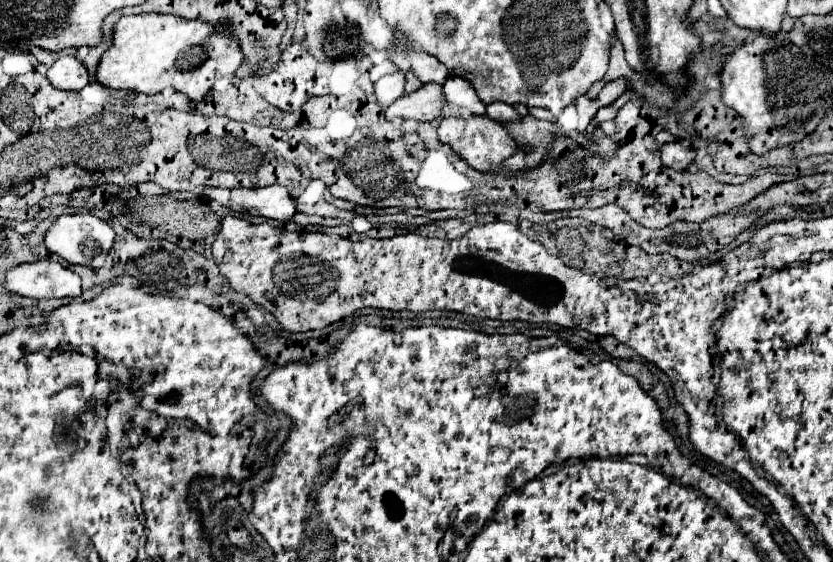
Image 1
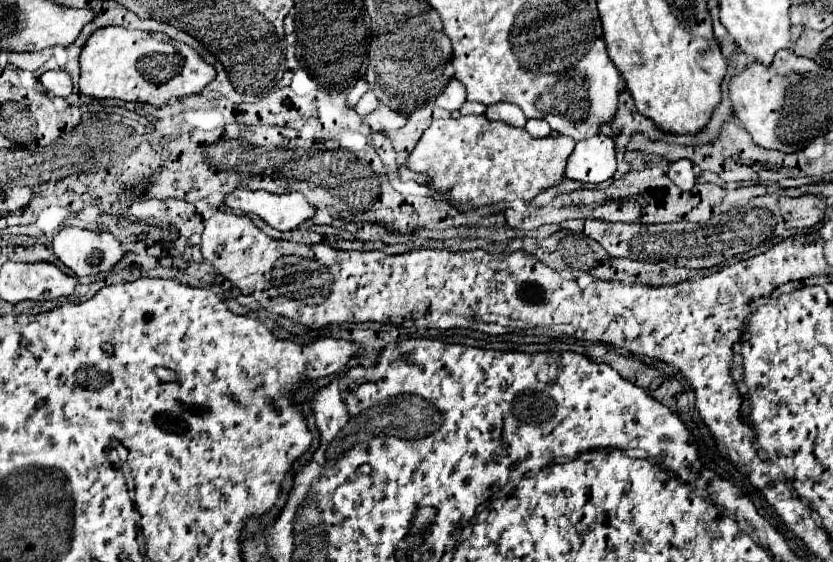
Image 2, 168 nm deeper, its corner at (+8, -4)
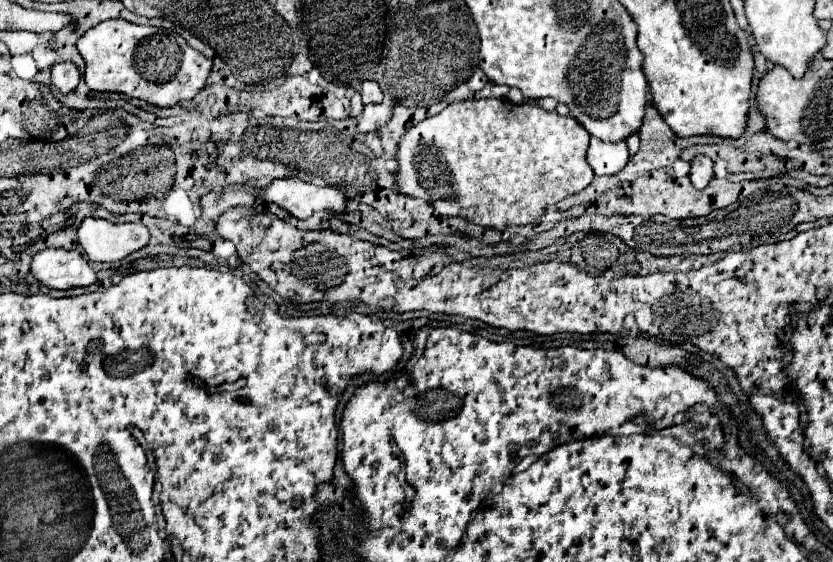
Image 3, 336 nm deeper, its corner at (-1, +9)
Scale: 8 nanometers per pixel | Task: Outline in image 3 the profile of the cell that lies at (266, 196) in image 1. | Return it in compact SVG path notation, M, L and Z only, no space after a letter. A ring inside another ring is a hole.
M299 178L273 180L267 188L261 188L261 198L287 210L299 220L307 220L315 212L345 210L345 196L333 186L315 186Z

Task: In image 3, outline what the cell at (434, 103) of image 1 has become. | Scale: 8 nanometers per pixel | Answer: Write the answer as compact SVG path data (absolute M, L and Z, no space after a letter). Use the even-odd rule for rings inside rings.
M375 104L375 106L365 106L363 116L357 124L357 130L367 134L367 132L377 132L383 124L387 124L391 120L391 112L393 106L385 106L385 104Z

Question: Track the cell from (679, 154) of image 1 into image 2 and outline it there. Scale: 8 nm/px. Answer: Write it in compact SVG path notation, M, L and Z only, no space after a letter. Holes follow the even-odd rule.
M686 159L670 163L668 165L668 173L666 173L682 191L690 191L696 183L696 175L694 175L694 165Z

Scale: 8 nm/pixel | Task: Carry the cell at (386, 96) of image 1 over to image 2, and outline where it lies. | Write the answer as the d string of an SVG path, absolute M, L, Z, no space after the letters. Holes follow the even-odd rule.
M366 91L366 93L362 95L362 99L358 101L358 105L356 105L356 113L358 113L358 115L368 115L368 113L372 113L378 105L380 105L380 103L378 103L376 95L374 95L372 91Z

